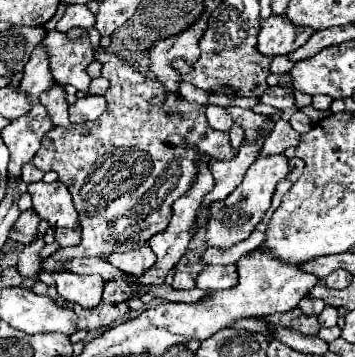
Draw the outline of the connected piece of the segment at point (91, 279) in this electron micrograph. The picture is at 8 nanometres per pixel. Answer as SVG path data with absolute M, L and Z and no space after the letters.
M42 272L42 282L56 284L58 294L66 304L96 308L102 300L104 280L100 276L80 276L70 272Z

